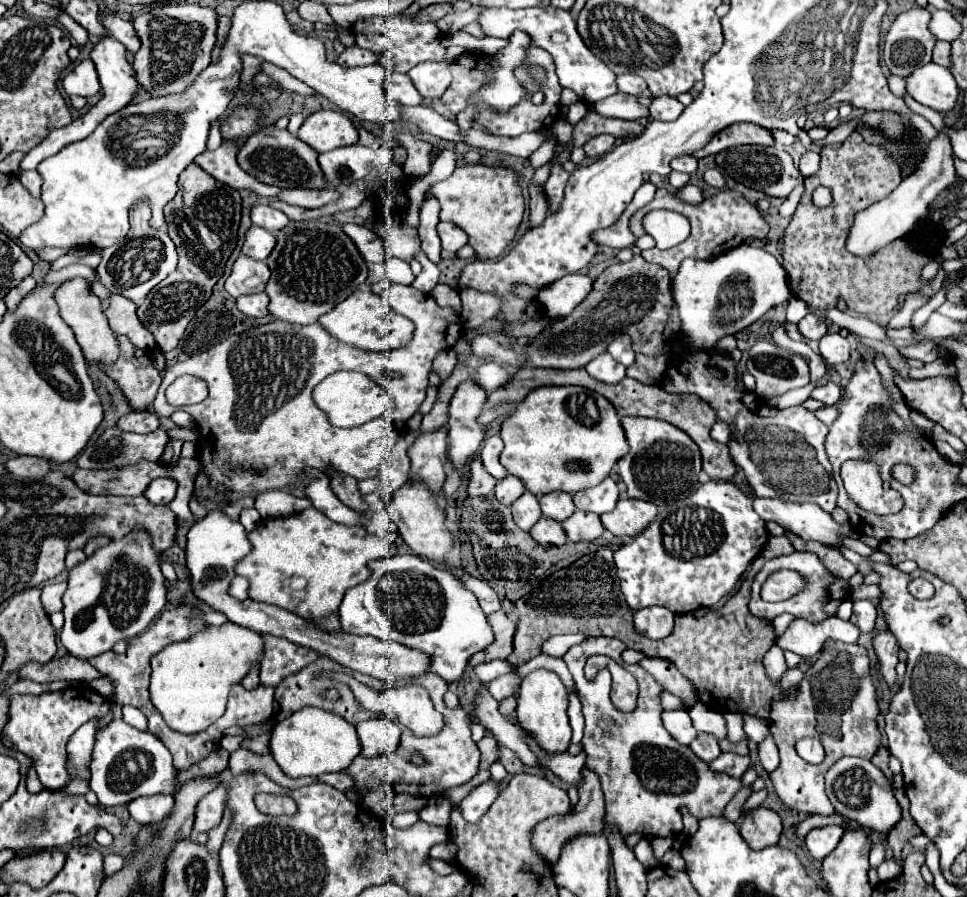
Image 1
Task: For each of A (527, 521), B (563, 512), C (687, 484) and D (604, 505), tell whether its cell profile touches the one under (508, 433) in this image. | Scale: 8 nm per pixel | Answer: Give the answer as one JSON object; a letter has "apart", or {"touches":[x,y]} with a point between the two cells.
{"A":{"touches":[532,493]},"B":{"touches":[556,490]},"C":{"touches":[626,440]},"D":{"touches":[591,486]}}

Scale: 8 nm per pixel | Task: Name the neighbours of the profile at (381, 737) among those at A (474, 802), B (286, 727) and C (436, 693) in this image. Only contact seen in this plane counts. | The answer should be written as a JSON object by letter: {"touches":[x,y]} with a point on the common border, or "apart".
{"A":"apart","B":{"touches":[358,738]},"C":{"touches":[380,755]}}

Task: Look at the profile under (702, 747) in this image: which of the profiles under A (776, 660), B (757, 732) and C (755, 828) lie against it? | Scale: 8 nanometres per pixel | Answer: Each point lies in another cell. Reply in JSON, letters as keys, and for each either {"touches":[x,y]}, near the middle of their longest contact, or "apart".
{"A":"apart","B":"apart","C":"apart"}

